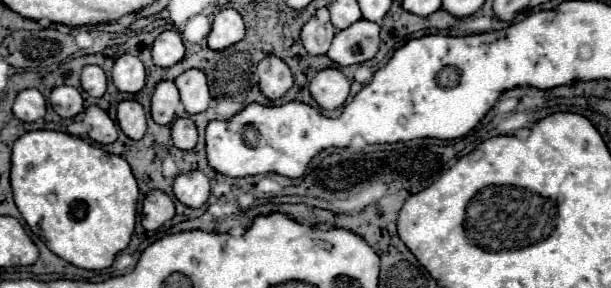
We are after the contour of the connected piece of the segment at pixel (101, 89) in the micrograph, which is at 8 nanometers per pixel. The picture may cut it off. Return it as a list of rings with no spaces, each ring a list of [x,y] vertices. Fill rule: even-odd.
[[[84,66],[82,68],[82,88],[90,96],[94,96],[94,98],[104,96],[106,84],[108,84],[108,80],[106,80],[106,74],[100,66]]]

